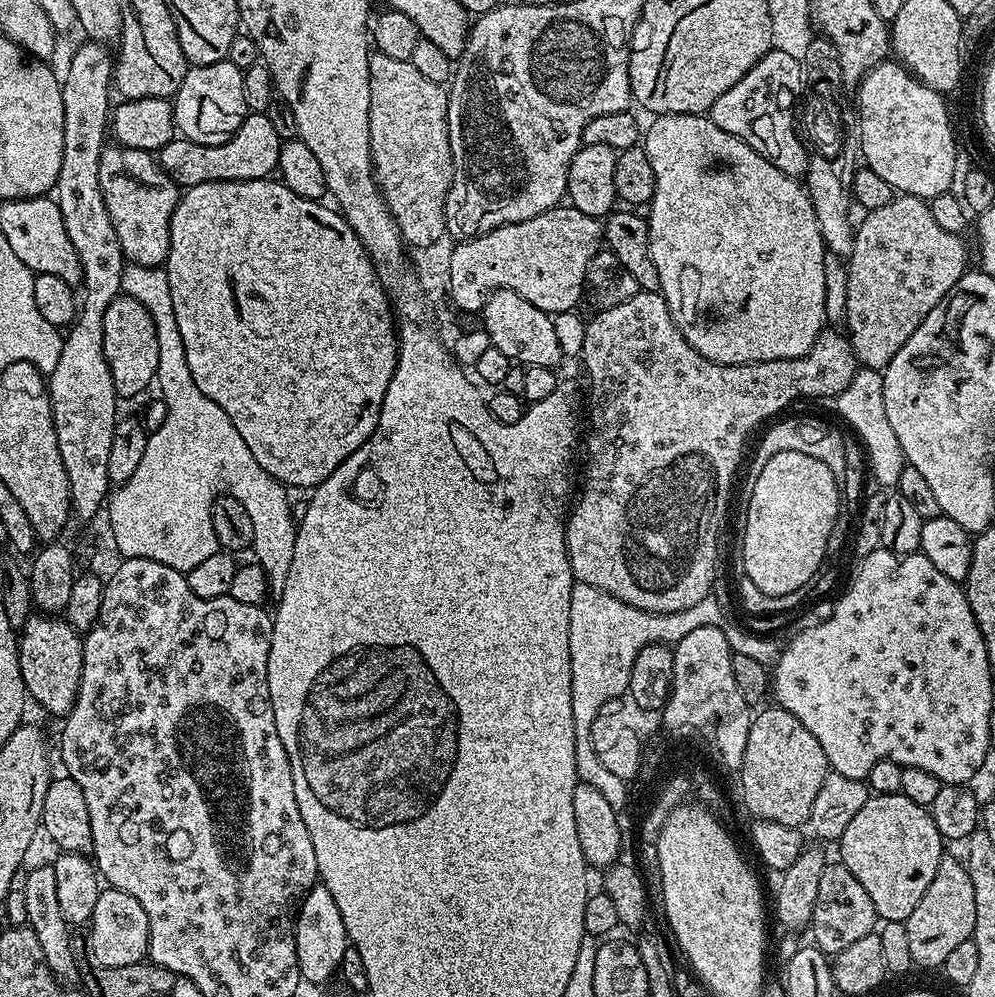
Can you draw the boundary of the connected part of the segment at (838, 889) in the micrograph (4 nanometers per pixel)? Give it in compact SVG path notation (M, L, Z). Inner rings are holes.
M839 862L825 863L822 870L822 882L818 886L818 898L814 898L814 914L810 931L811 943L825 954L835 954L846 950L853 942L873 935L878 928L878 917L874 910L874 902L870 902L870 894L862 887L862 882L846 870Z

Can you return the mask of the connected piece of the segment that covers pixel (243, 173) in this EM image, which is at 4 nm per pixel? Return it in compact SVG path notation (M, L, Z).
M253 112L226 142L203 144L177 138L160 149L158 159L164 173L184 190L215 180L266 180L279 169L281 143L267 114Z

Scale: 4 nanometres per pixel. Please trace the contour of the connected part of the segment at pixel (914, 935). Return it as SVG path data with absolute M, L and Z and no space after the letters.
M952 854L945 855L938 866L938 874L926 894L914 906L914 914L904 921L910 941L910 958L919 968L943 969L946 957L962 942L973 939L976 931L976 907L974 906L974 882L963 859L955 860Z

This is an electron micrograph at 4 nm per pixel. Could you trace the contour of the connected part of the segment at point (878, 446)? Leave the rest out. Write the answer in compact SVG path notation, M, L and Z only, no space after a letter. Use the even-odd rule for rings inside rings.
M872 368L859 369L846 390L839 393L836 404L841 416L850 424L853 432L860 440L866 451L866 460L869 473L882 486L897 487L900 482L901 472L906 467L904 452L898 444L894 430L891 429L887 419L885 399L882 396L884 385L883 375Z

